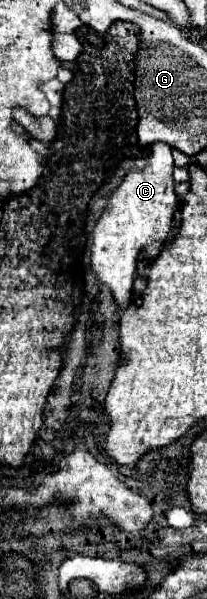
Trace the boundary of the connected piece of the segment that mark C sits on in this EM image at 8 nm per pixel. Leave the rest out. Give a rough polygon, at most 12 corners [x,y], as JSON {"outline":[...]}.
{"outline":[[153,143],[93,231],[91,271],[117,307],[141,305],[139,259],[177,209],[173,157]]}

